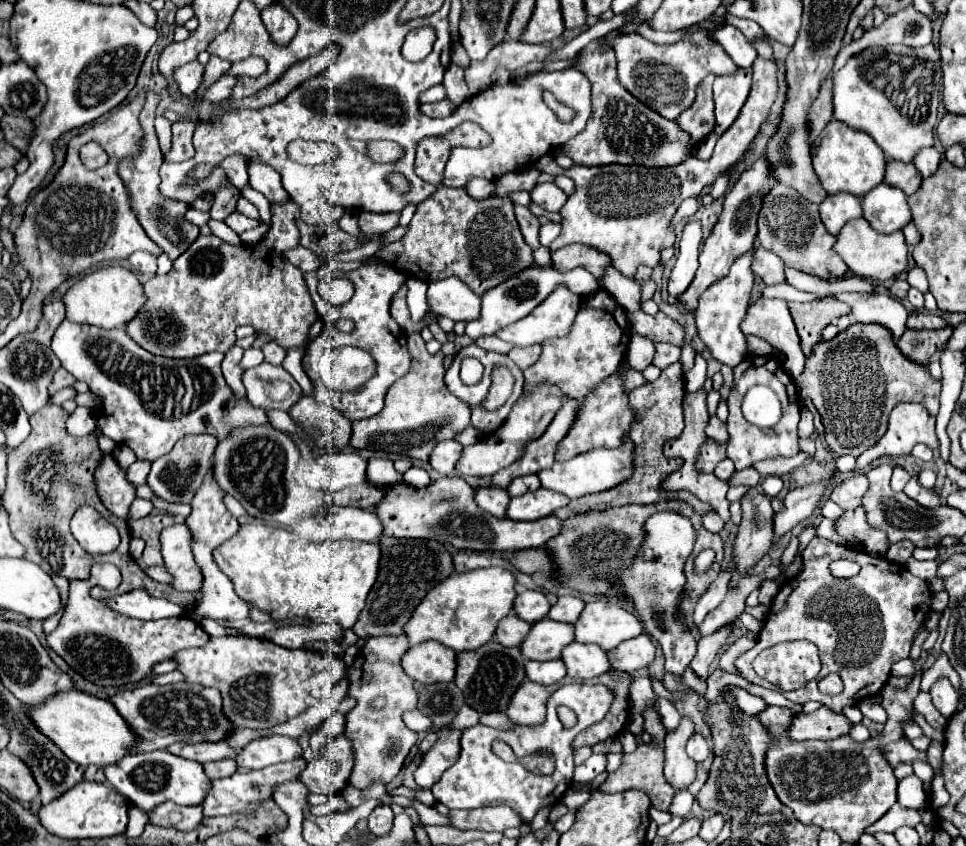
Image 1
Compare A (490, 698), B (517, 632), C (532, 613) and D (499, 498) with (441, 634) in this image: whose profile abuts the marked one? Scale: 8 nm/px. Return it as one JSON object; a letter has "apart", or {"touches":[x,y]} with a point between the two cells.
{"A":{"touches":[475,648]},"B":{"touches":[499,623]},"C":{"touches":[513,602]},"D":"apart"}

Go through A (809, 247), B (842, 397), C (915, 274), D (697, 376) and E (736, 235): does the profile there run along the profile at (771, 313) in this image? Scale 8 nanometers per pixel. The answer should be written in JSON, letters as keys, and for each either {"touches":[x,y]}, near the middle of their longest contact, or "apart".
{"A":"apart","B":{"touches":[803,367]},"C":"apart","D":"apart","E":"apart"}

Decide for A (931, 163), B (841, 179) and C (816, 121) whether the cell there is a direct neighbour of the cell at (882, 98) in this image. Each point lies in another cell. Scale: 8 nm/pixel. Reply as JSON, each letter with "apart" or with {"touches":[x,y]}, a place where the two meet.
{"A":{"touches":[920,149]},"B":{"touches":[865,133]},"C":{"touches":[831,97]}}

